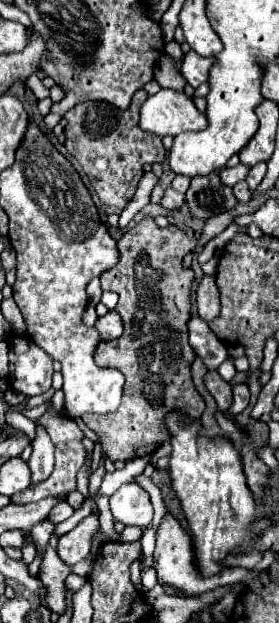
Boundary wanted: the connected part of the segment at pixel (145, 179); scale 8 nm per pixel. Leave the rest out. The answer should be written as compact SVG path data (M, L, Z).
M146 172L142 176L142 180L140 180L140 184L138 184L134 196L132 196L132 200L126 204L126 208L120 214L120 228L126 228L128 222L150 202L150 192L152 192L152 188L154 188L156 182L158 182L158 178L152 172Z

